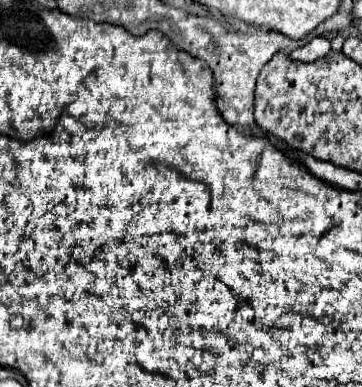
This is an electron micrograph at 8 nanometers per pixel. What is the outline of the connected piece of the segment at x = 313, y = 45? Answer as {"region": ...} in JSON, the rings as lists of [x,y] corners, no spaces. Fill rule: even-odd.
{"region":[[[317,37],[317,39],[311,39],[303,49],[295,49],[289,57],[299,61],[317,61],[325,57],[329,51],[331,51],[331,41],[325,37]]]}

